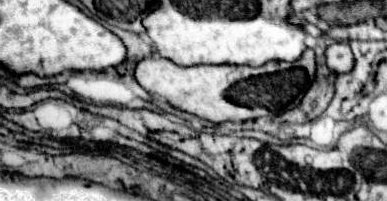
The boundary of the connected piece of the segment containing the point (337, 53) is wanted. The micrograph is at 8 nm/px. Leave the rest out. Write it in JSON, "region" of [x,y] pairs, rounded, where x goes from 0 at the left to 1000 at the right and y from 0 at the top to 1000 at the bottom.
{"region":[[[866,209],[840,249],[840,299],[845,299],[845,338],[866,368],[891,368],[907,358],[917,328],[917,289],[912,259],[902,239],[897,209]]]}

